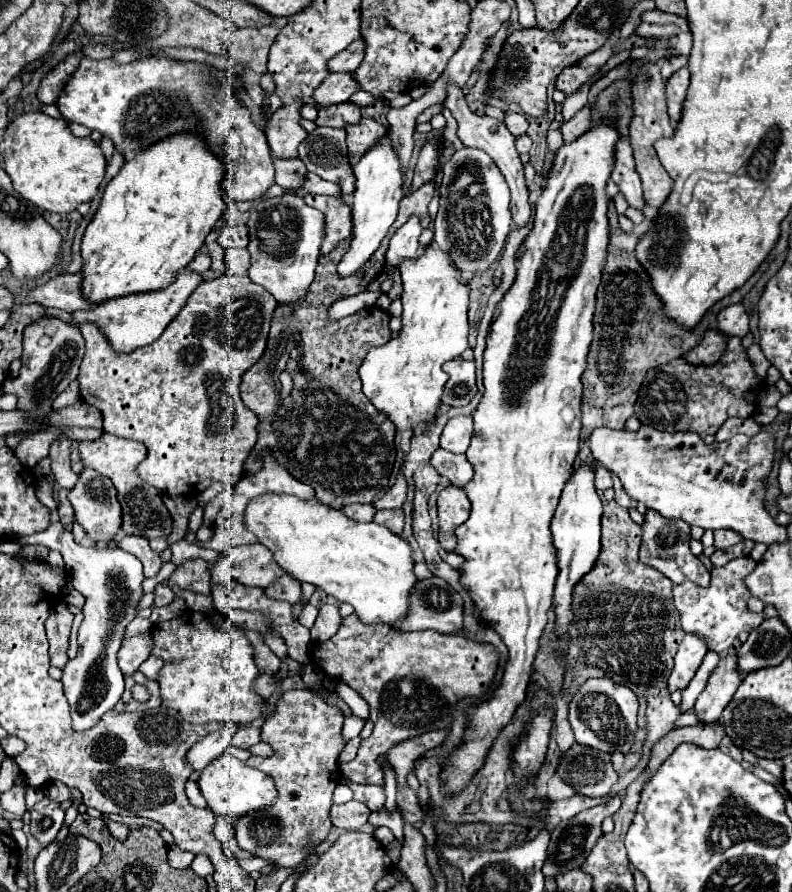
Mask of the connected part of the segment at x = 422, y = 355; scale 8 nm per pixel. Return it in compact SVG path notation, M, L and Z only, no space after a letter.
M424 247L420 257L402 261L402 329L386 345L374 347L362 367L362 391L382 413L392 417L400 431L418 429L434 421L442 387L448 381L442 365L462 355L468 347L468 283L462 283L460 269L454 267L446 251Z

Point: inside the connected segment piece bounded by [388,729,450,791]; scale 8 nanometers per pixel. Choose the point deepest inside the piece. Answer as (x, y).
(402, 757)

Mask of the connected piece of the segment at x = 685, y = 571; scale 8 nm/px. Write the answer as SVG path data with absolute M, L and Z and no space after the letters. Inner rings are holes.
M648 509L644 515L644 523L642 523L640 561L654 567L656 571L660 571L664 577L668 577L676 585L684 583L684 581L692 581L700 587L706 587L710 583L710 571L704 567L704 563L696 555L690 553L688 531L690 531L690 525L686 525L684 521L666 519L658 511ZM662 555L666 555L666 557L662 559Z

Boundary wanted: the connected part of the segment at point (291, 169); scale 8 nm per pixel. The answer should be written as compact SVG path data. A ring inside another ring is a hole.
M274 159L276 183L284 189L294 189L304 183L306 167L300 159Z

